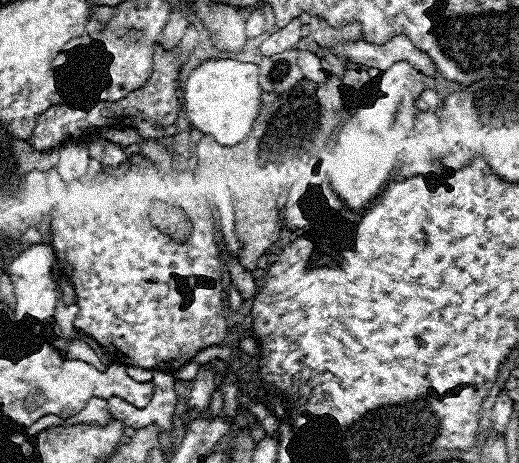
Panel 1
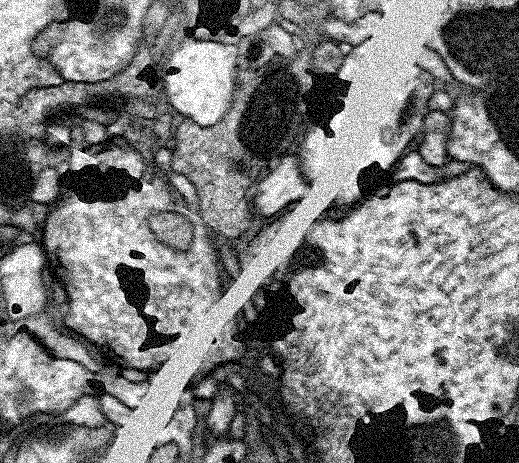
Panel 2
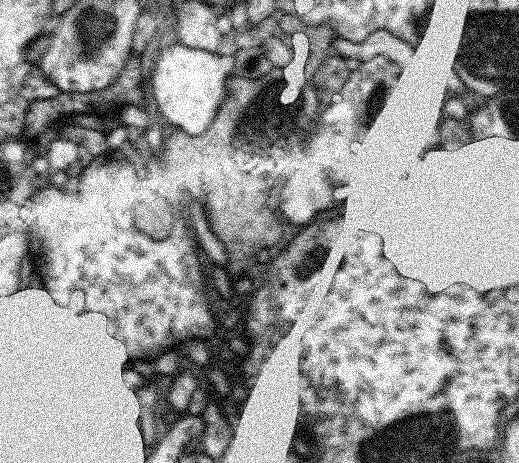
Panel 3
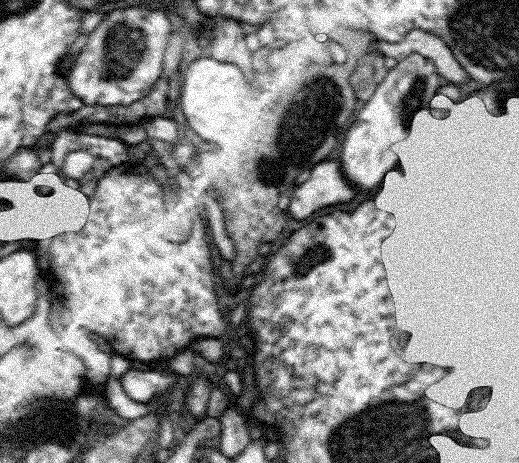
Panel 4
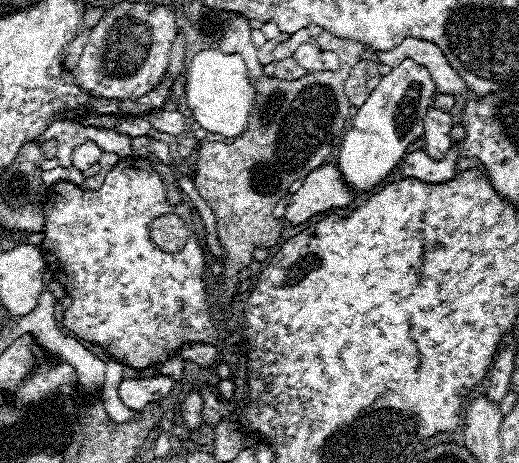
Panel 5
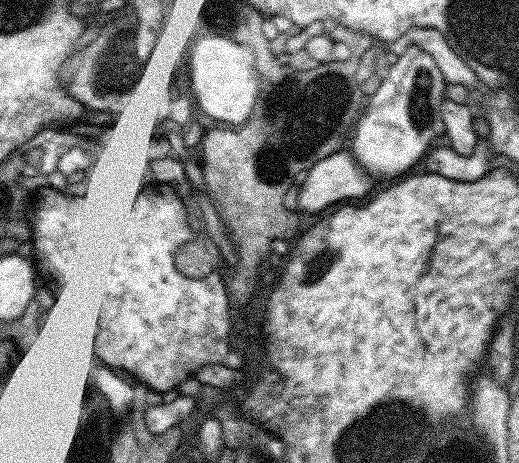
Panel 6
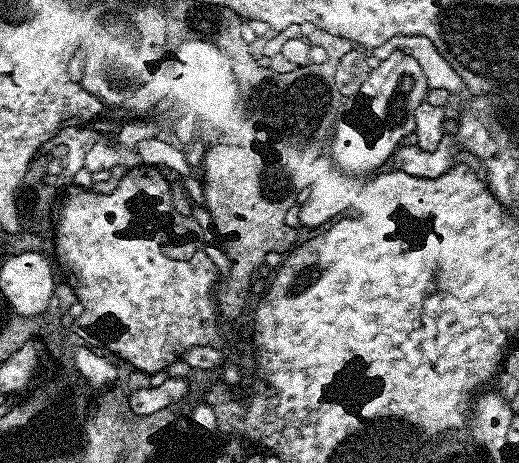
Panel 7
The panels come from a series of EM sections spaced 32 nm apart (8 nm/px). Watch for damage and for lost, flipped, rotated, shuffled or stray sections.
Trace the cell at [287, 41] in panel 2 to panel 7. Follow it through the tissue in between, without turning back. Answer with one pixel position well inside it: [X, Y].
[297, 52]

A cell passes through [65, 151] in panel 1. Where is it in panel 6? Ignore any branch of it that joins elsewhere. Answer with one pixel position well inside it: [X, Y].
[74, 161]

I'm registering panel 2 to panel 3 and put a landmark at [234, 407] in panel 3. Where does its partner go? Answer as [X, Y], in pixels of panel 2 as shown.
[278, 434]

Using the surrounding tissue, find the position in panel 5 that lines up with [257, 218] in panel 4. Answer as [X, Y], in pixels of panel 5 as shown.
[251, 225]

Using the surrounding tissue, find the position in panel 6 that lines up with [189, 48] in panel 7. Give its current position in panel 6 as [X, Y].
[205, 42]

